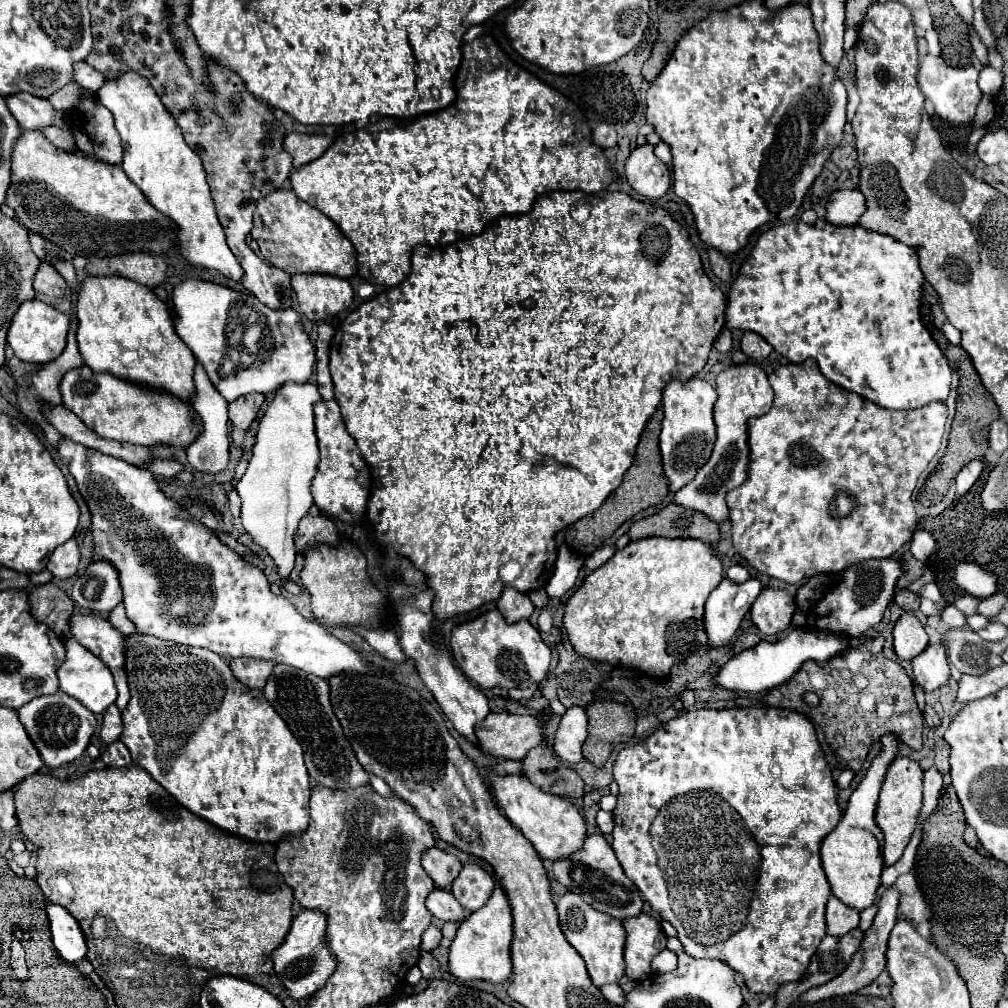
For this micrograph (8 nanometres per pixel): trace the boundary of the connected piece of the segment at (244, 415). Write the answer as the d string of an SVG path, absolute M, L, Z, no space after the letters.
M262 393L244 395L244 397L238 397L236 401L232 401L228 405L232 425L238 427L238 429L248 429L250 423L256 419L256 415L258 415L258 411L262 407L262 401L264 401Z

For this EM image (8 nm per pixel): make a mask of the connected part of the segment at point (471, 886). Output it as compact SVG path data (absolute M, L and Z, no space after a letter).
M464 863L460 875L452 883L452 895L460 901L468 913L480 909L488 897L492 895L494 879L492 875L478 863Z

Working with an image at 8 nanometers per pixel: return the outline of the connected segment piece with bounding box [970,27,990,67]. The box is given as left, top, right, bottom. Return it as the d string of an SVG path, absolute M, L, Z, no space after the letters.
M970 27L970 39L972 39L972 49L974 49L976 57L980 59L980 63L982 63L984 67L988 67L988 65L990 65L990 63L988 63L988 49L980 43L980 39L978 39L978 35L974 33L972 27Z

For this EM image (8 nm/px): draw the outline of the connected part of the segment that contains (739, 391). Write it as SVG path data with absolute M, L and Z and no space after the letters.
M754 363L736 365L736 367L728 367L728 371L722 371L716 377L716 391L718 391L718 401L714 405L714 423L716 423L714 451L708 463L698 471L698 475L688 485L684 485L684 489L674 493L674 503L686 509L696 509L704 513L710 521L724 523L730 519L726 493L740 487L748 477L748 465L750 465L748 419L766 415L772 407L774 393L766 373L760 369L760 365Z

